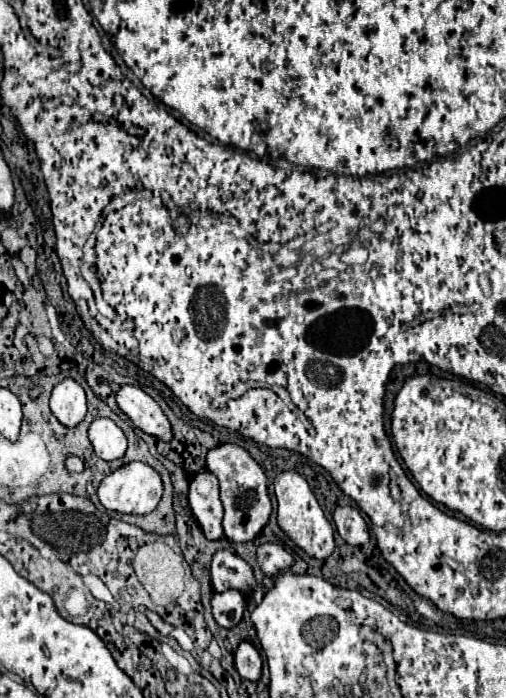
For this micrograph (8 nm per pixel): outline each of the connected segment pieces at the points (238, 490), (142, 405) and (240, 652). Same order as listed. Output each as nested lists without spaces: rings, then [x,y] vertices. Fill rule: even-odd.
[[[223,443],[209,449],[207,469],[217,475],[221,487],[221,503],[224,508],[223,530],[229,541],[245,543],[255,539],[271,515],[271,501],[267,495],[267,477],[257,461],[239,445]]]
[[[121,385],[117,389],[119,409],[145,433],[159,437],[163,441],[172,439],[171,424],[161,407],[139,387]]]
[[[248,640],[239,643],[239,647],[233,653],[235,667],[243,679],[257,681],[261,677],[261,655],[257,648]]]

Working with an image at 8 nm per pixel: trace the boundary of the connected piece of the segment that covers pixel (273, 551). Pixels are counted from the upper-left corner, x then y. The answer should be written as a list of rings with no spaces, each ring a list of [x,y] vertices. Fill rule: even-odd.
[[[265,543],[257,551],[257,561],[267,575],[277,575],[291,565],[291,555],[280,544]]]

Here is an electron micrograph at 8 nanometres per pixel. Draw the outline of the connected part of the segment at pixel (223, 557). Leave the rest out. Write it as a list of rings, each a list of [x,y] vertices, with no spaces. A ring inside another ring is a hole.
[[[219,549],[213,555],[209,569],[212,587],[219,593],[227,589],[239,589],[241,593],[249,593],[255,587],[251,567],[237,553],[225,553],[225,549]]]

